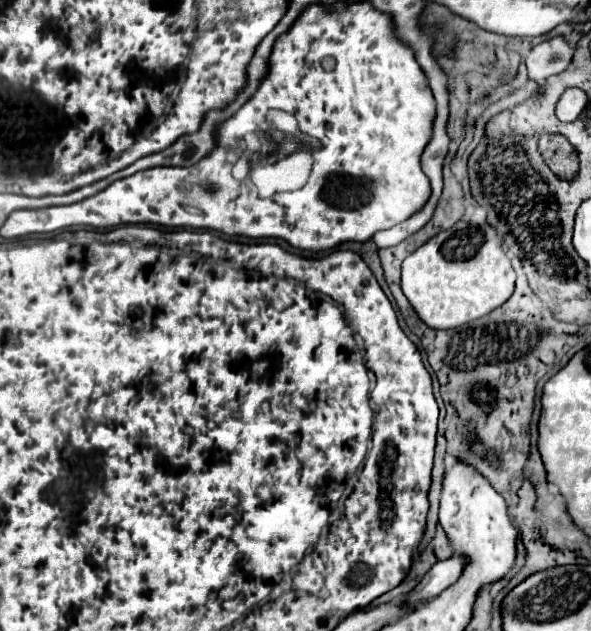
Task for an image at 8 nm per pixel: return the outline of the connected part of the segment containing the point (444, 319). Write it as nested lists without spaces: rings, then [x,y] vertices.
[[[456,222],[452,228],[436,234],[432,240],[428,240],[424,246],[420,246],[416,252],[412,252],[402,262],[402,290],[416,310],[416,314],[436,330],[448,330],[462,326],[470,320],[486,316],[490,310],[502,306],[514,292],[516,272],[504,254],[500,246],[500,236],[490,224],[474,226],[470,222]]]

